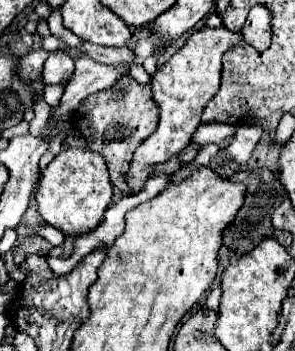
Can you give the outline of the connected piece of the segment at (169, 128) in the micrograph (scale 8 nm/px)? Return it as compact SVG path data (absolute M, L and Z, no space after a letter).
M202 27L200 31L194 31L186 45L176 51L152 77L152 99L156 107L160 109L160 121L156 131L136 149L136 155L130 163L128 173L124 179L128 181L128 187L132 189L132 195L142 191L144 183L154 175L156 165L166 163L172 155L178 155L192 139L192 133L200 125L202 111L206 103L218 93L220 87L220 71L222 71L222 55L236 43L240 43L240 33L232 33L226 27Z

